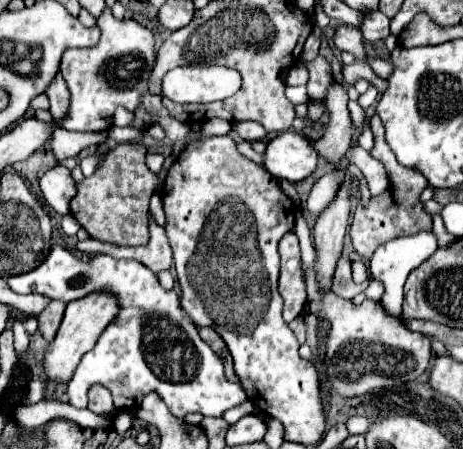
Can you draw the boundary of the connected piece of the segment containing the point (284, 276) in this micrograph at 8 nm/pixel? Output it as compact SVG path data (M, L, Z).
M289 231L279 241L279 253L281 253L279 293L285 301L283 319L285 323L291 323L303 313L307 303L307 293L303 287L303 273L301 273L301 253L299 253L297 235L293 231Z

